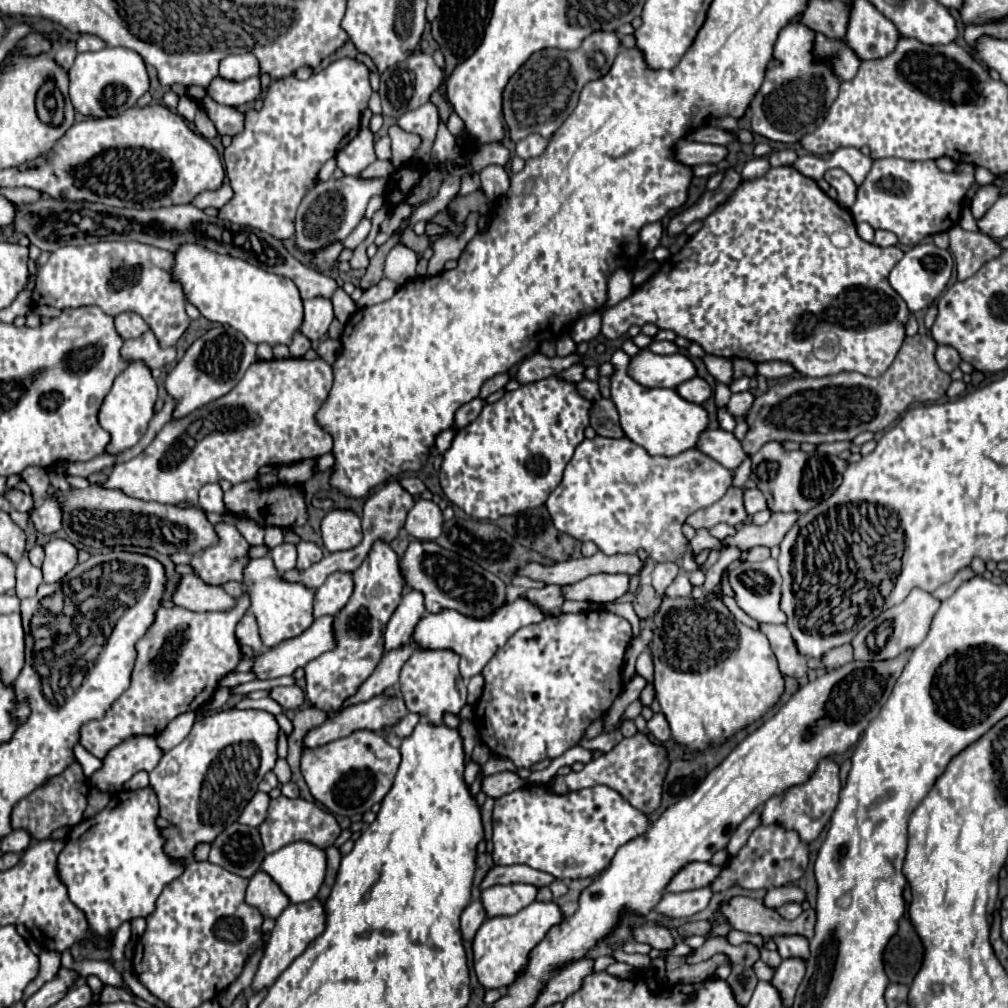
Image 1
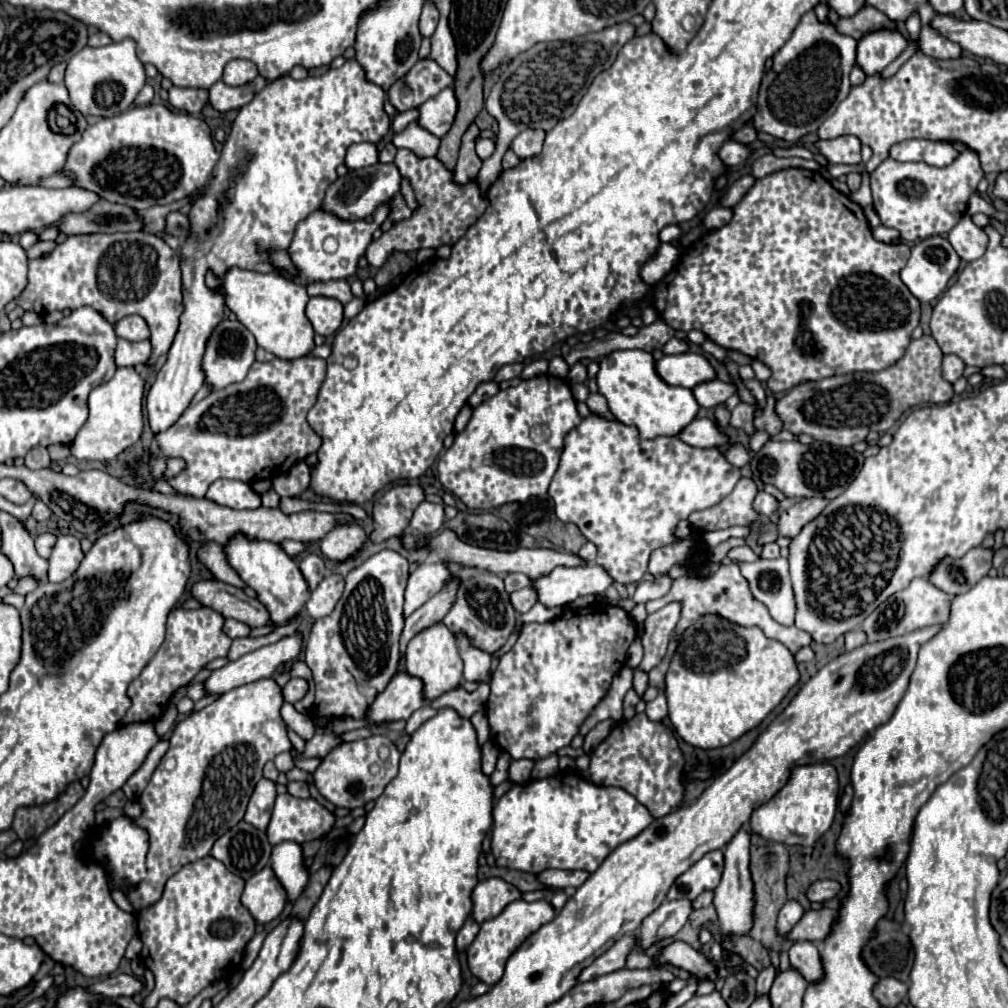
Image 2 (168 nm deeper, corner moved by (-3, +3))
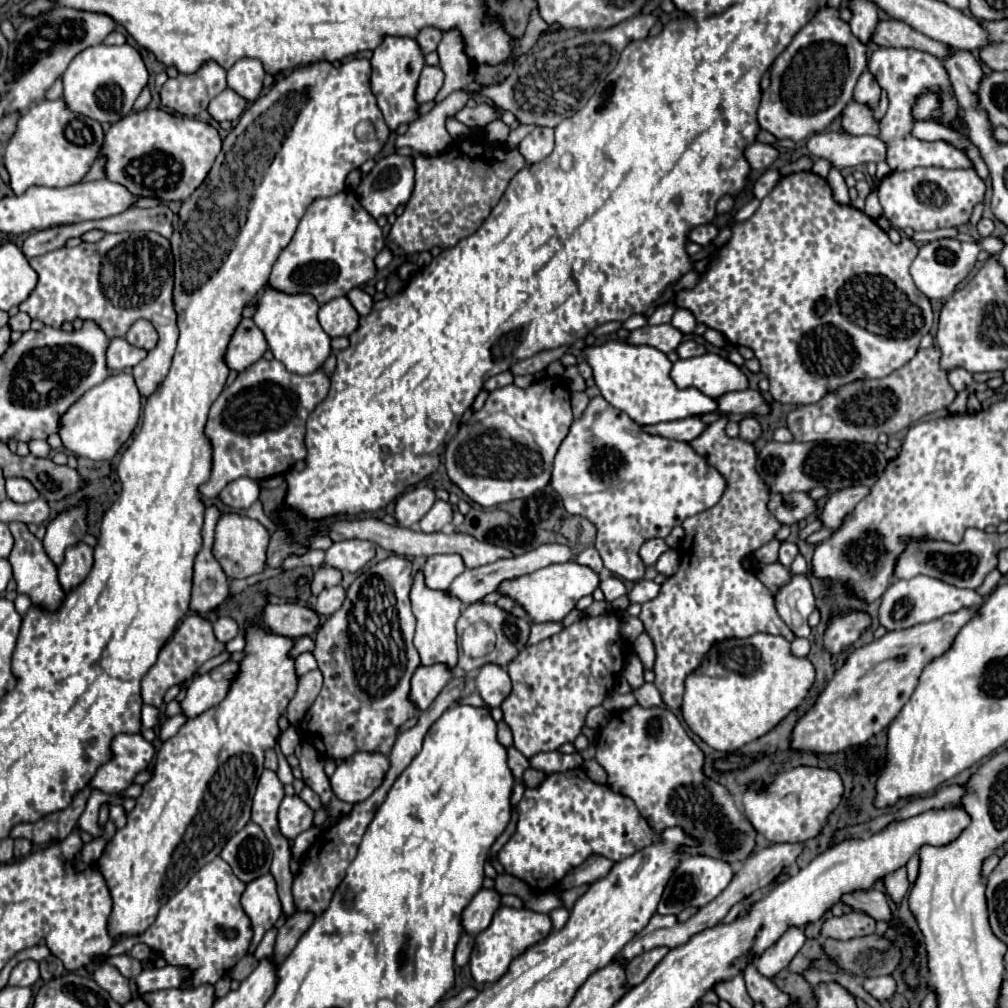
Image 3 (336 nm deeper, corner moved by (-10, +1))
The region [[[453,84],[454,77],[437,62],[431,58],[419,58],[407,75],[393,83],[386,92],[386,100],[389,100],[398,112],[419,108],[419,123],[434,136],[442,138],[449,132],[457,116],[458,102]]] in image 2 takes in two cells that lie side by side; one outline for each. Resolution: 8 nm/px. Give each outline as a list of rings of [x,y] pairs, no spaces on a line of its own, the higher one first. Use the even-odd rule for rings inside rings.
[[[431,58],[417,60],[415,66],[386,92],[386,100],[398,112],[419,108],[430,97],[454,84],[454,77]]]
[[[454,86],[442,89],[419,106],[419,123],[434,136],[442,138],[451,129],[457,116],[458,102]]]

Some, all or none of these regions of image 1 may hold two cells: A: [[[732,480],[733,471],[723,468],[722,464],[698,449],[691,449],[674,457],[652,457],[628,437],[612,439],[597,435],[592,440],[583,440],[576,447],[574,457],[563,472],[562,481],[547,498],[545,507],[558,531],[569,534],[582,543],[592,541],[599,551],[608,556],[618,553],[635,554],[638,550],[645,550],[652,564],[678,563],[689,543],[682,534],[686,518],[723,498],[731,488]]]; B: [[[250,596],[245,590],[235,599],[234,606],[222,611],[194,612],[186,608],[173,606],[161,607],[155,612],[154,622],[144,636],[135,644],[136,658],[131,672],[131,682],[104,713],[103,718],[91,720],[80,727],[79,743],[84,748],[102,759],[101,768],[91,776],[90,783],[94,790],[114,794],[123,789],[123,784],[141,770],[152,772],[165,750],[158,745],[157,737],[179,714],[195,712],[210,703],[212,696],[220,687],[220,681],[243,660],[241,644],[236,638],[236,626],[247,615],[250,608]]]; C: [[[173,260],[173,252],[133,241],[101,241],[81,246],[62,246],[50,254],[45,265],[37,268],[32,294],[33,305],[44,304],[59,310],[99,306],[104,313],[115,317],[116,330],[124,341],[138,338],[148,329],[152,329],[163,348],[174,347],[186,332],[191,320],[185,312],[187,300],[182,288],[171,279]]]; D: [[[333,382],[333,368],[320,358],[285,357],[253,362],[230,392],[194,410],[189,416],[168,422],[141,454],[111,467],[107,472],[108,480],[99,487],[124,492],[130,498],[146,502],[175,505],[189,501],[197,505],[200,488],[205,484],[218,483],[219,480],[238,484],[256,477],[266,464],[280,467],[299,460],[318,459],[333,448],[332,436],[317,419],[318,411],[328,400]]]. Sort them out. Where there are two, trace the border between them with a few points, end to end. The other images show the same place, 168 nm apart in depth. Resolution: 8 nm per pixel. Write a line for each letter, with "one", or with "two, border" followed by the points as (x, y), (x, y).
A: one
B: two, border (156, 737), (145, 734), (133, 735), (114, 747), (102, 759)
C: two, border (114, 316), (123, 311), (134, 311), (145, 321), (149, 328)
D: one

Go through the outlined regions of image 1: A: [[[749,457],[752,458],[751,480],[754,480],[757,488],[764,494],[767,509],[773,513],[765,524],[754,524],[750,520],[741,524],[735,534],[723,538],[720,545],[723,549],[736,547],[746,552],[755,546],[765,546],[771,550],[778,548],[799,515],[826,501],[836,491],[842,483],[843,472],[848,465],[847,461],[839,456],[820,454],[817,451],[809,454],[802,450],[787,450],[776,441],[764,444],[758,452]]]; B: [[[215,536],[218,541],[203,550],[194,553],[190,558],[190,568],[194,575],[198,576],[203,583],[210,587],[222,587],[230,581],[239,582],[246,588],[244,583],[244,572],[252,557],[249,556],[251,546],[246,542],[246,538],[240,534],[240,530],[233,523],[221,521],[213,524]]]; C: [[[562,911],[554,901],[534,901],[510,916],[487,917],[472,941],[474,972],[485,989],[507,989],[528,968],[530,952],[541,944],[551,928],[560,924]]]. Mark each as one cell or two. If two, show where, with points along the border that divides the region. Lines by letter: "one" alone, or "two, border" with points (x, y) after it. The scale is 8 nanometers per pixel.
A: two, border (773, 513), (795, 511), (798, 515)
B: one
C: one

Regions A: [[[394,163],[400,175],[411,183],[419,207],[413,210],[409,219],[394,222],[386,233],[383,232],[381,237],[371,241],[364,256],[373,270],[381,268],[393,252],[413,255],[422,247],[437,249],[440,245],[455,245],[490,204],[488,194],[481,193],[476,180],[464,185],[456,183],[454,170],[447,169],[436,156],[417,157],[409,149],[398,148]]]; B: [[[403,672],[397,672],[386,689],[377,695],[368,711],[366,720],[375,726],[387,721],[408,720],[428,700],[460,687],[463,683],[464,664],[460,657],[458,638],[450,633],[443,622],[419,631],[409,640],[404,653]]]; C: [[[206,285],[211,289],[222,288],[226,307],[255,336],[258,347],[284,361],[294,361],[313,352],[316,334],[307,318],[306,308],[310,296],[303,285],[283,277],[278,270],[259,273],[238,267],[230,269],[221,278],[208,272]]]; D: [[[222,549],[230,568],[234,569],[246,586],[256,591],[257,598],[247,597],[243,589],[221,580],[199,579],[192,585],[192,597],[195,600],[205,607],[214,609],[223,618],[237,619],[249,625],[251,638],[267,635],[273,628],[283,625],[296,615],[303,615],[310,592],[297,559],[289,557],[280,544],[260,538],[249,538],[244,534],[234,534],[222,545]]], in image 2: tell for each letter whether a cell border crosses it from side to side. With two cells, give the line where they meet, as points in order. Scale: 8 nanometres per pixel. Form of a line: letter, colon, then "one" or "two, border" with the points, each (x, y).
A: one
B: two, border (404, 669), (422, 680), (422, 692), (426, 701)
C: one
D: two, border (255, 598), (268, 611), (271, 623), (251, 628)

